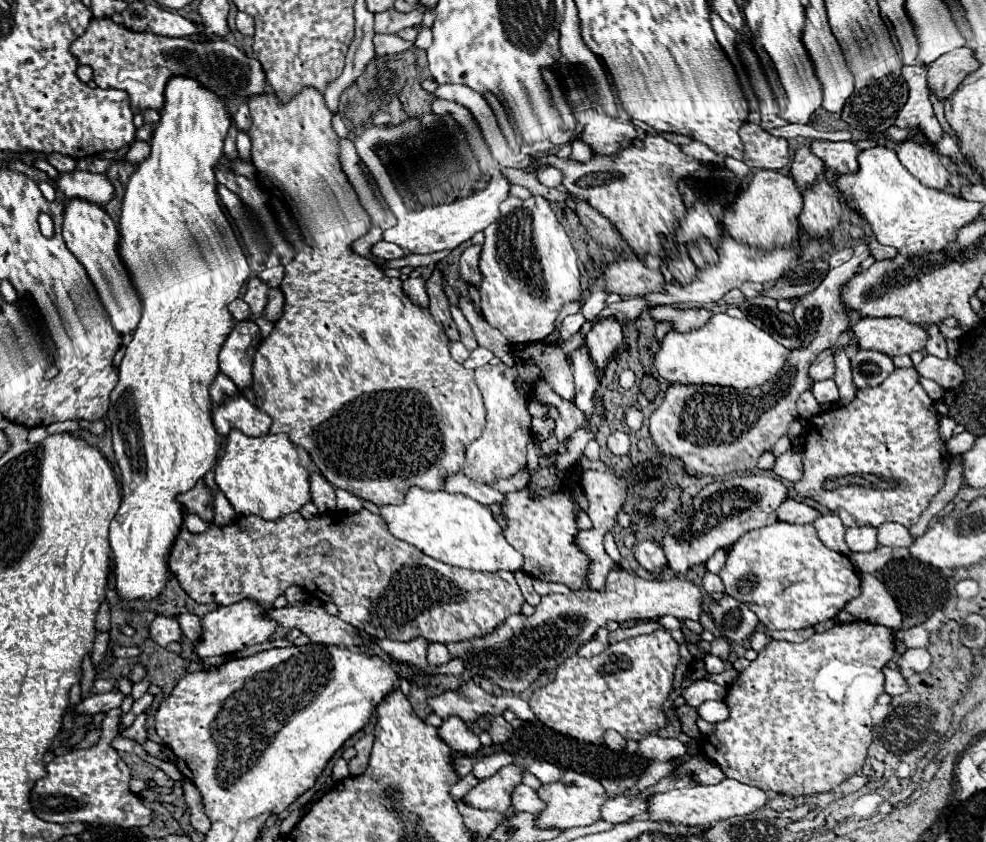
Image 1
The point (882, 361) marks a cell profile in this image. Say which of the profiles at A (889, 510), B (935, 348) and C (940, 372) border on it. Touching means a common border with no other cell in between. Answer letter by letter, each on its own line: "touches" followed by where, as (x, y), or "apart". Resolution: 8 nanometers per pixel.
A: touches (879, 383)
B: apart
C: apart

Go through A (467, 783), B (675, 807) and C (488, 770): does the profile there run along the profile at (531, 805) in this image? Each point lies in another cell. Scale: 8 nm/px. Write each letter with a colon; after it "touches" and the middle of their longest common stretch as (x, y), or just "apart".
A: apart
B: apart
C: apart

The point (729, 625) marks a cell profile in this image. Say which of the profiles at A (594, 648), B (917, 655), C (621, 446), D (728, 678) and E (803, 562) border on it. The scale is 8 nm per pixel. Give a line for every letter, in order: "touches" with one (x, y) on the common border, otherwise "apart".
A: apart
B: apart
C: apart
D: apart
E: touches (747, 606)

